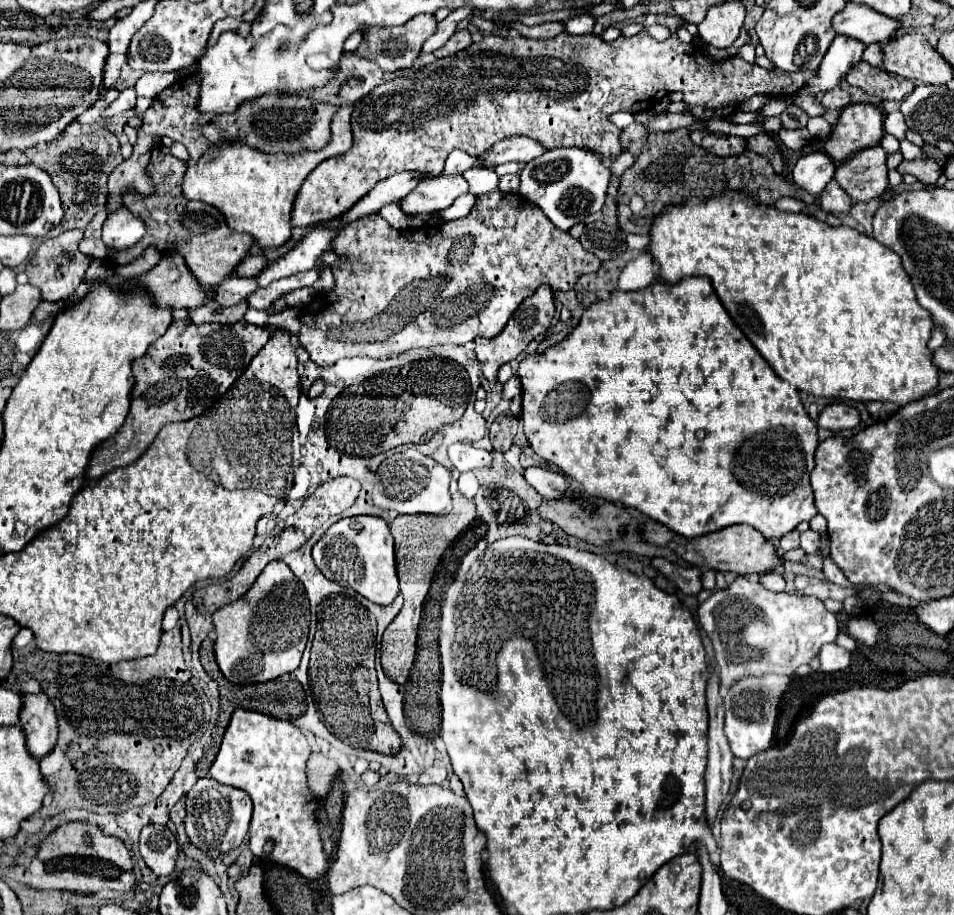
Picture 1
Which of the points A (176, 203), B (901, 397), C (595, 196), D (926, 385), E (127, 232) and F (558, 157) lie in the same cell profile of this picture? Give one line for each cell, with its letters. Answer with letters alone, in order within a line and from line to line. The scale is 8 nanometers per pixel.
A
B D
C F
E

